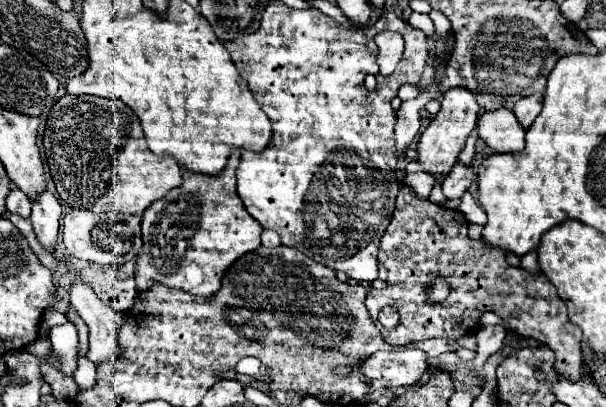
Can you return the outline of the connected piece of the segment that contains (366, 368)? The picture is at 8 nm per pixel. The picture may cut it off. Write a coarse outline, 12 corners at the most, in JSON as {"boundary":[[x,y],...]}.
{"boundary":[[423,350],[375,352],[363,364],[373,390],[419,384]]}

